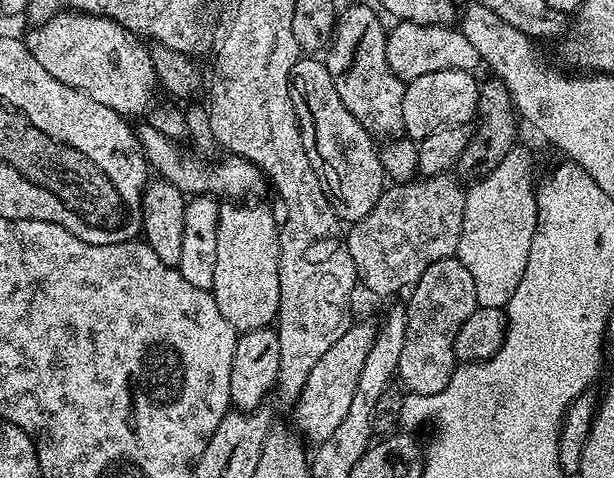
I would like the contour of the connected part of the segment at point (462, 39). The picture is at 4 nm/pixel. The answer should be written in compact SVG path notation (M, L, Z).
M417 22L395 23L393 30L387 31L386 64L398 77L411 80L418 76L426 76L426 72L442 72L443 70L475 71L481 65L477 50L470 45L470 40L452 24L427 26Z

